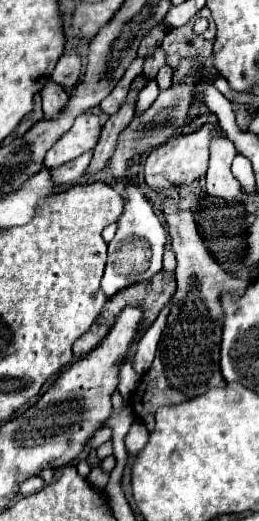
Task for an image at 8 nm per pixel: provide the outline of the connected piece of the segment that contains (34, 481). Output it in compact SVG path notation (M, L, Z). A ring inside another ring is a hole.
M28 478L26 482L22 482L20 486L20 496L30 496L36 490L42 490L46 486L46 482L42 478Z

